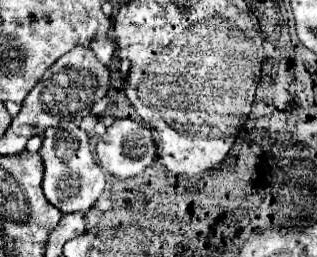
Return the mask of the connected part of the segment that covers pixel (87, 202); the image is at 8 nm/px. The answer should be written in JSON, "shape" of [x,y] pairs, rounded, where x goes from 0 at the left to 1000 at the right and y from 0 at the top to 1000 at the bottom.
{"shape":[[[199,475],[174,498],[148,498],[148,514],[136,521],[136,568],[123,599],[142,630],[142,685],[136,685],[142,770],[167,802],[180,802],[199,833],[224,825],[268,833],[312,778],[338,708],[331,669],[287,607],[274,521],[230,475]]]}

